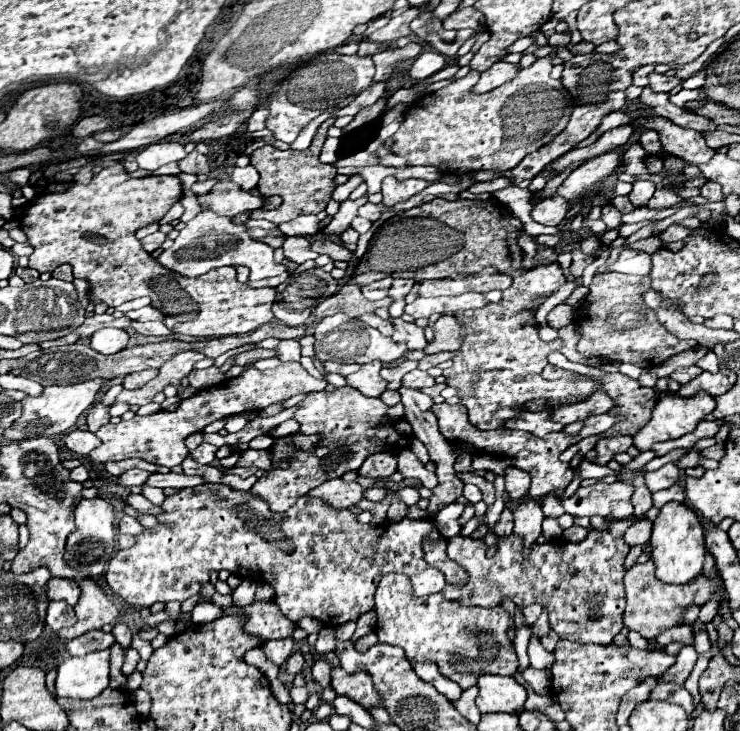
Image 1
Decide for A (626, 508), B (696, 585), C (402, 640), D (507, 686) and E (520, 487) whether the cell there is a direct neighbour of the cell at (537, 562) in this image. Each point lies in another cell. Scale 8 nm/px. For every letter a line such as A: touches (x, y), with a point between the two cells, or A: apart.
A: touches (621, 518)
B: touches (625, 598)
C: touches (459, 603)
D: apart
E: apart

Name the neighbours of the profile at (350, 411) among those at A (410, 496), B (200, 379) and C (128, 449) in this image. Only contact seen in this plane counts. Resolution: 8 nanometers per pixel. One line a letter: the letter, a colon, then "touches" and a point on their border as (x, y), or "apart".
A: apart
B: apart
C: touches (315, 391)

